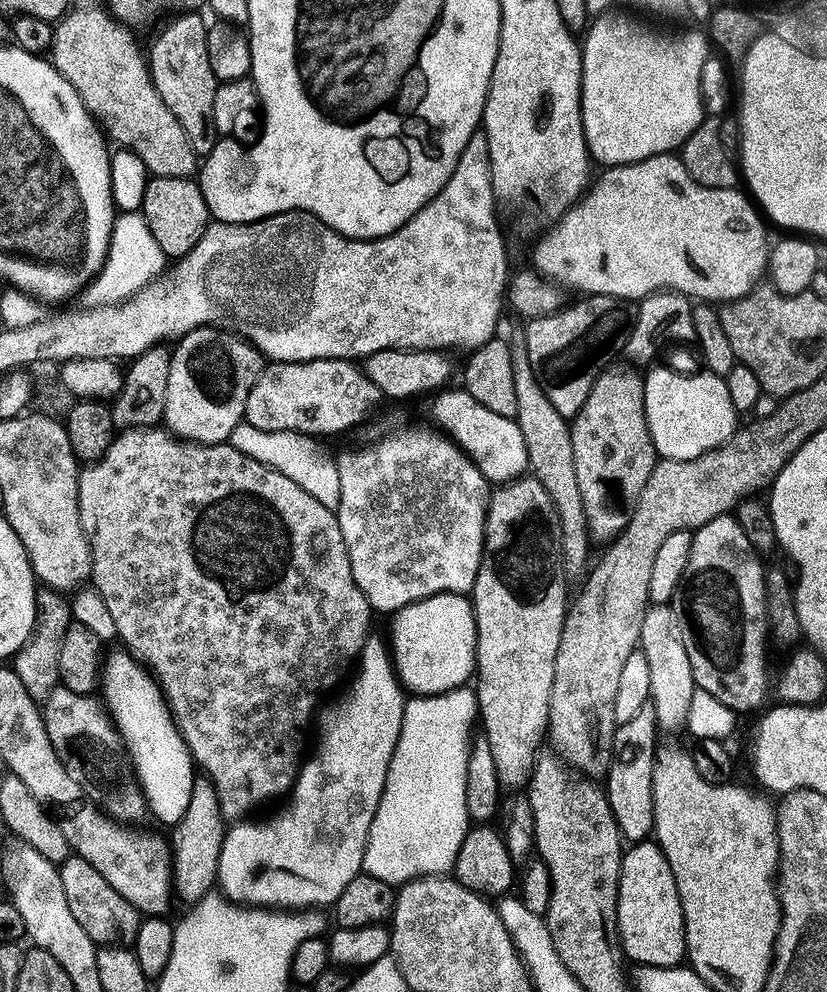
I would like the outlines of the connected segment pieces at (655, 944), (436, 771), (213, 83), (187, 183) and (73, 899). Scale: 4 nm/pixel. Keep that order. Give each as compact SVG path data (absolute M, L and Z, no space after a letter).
M636 842L620 858L620 889L616 903L616 929L620 932L620 947L633 965L649 964L655 968L675 968L685 959L684 911L678 898L678 886L674 874L670 874L670 862L655 842Z
M468 686L436 696L416 696L405 703L398 746L390 758L386 786L370 826L363 871L387 884L401 886L421 876L439 876L455 869L458 850L470 827L466 810L466 772L474 739L472 723L475 725L477 720L476 693Z
M186 12L176 14L172 20L152 40L152 49L147 49L148 73L152 75L152 87L164 103L163 111L178 118L190 146L194 146L197 157L203 158L214 150L218 133L214 126L214 94L221 81L210 70L207 54L207 34L209 25L204 24L200 14Z
M152 176L144 191L140 211L146 218L151 243L155 247L156 244L160 247L162 255L172 256L171 258L190 254L190 250L198 246L198 238L202 238L210 223L206 198L199 183L186 176L182 178Z
M73 854L59 865L59 869L67 905L75 921L86 930L86 934L90 934L92 941L97 946L109 944L127 948L135 945L141 913L130 906L130 902L126 902L126 898L122 898L122 894L118 894L118 890L114 890L114 886L110 886L110 882L106 882L106 878L86 862L86 858Z

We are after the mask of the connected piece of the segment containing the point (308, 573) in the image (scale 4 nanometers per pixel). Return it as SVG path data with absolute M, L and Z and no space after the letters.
M157 426L125 429L115 437L100 460L81 469L79 520L88 545L95 547L104 544L104 588L99 593L114 618L118 640L124 643L121 645L131 652L135 660L147 666L151 675L156 677L188 753L198 765L199 771L212 781L212 789L218 794L225 821L239 821L255 813L252 811L259 804L275 796L283 797L291 793L302 763L300 743L304 736L300 731L308 723L313 723L320 695L330 691L347 674L348 667L357 663L364 648L364 640L370 635L368 623L374 617L374 610L369 606L366 594L362 594L358 582L354 582L350 554L346 550L335 511L322 506L314 494L306 494L306 490L302 490L294 478L286 478L286 474L242 454L242 450L230 442L194 444L173 436L163 426Z

